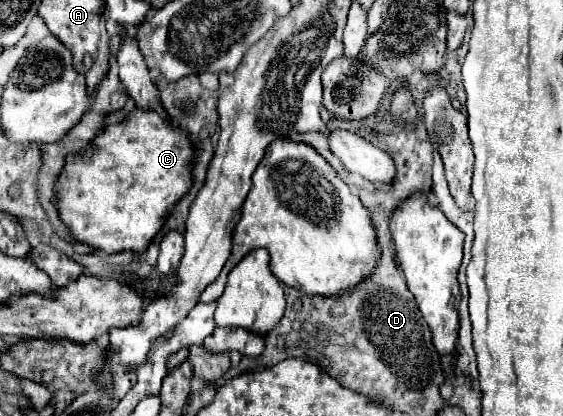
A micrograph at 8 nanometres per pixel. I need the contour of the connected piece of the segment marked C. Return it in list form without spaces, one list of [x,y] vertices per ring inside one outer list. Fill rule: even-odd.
[[[133,109],[123,121],[107,125],[91,141],[89,149],[91,153],[71,153],[63,173],[59,173],[59,183],[55,185],[55,205],[61,221],[67,225],[75,241],[93,249],[101,249],[105,253],[145,251],[151,239],[163,227],[173,205],[191,187],[191,147],[187,137],[183,137],[179,129],[171,127],[171,123],[165,125],[159,113]]]

